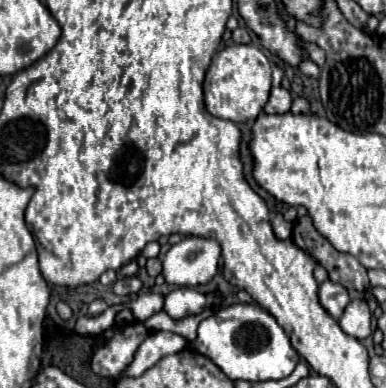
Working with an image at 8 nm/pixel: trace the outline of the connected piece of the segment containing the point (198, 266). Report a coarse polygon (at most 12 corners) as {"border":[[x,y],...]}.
{"border":[[186,236],[164,256],[164,278],[198,286],[218,270],[220,244]]}

